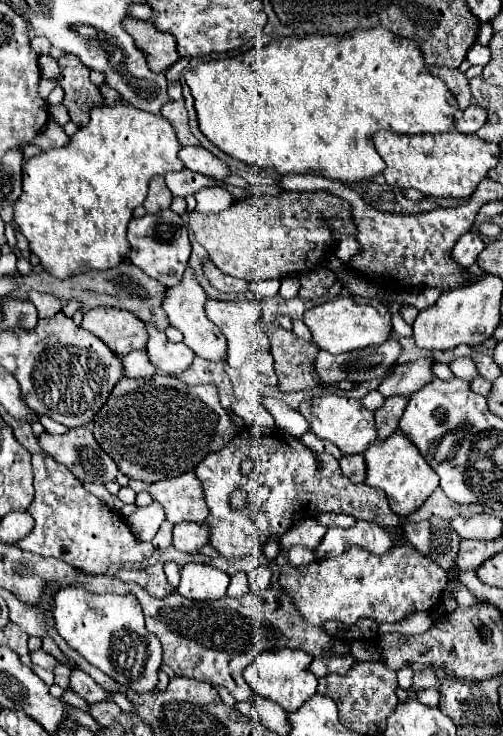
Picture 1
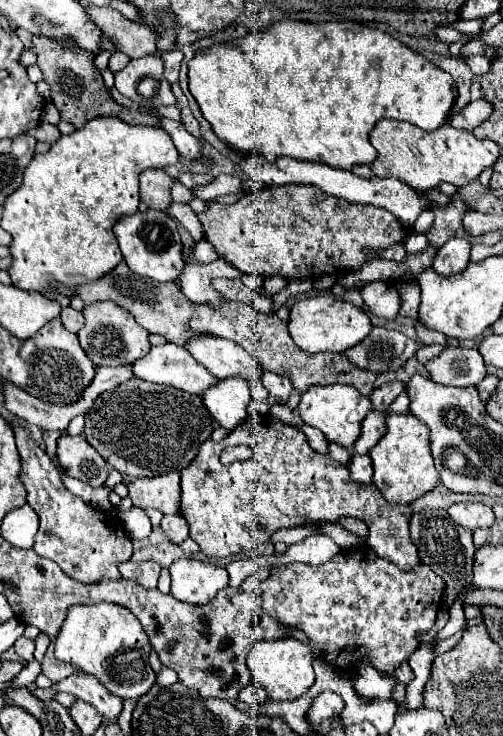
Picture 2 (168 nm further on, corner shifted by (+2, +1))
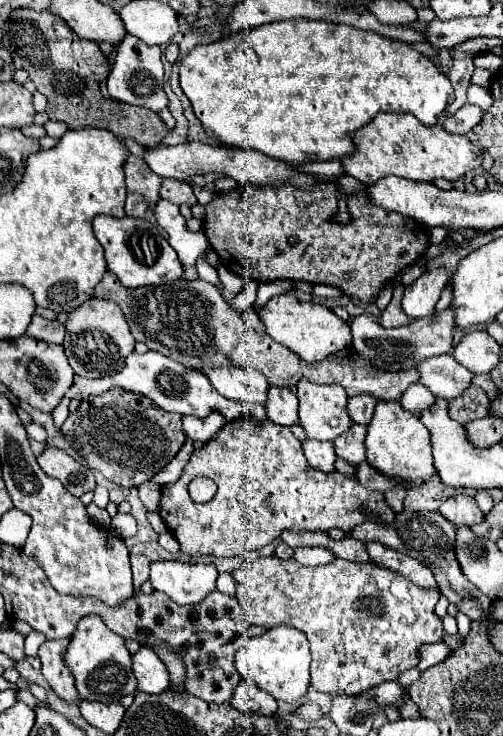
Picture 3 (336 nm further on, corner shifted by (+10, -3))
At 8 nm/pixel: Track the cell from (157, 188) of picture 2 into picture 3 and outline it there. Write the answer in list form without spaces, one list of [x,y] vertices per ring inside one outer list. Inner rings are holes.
[[[129,156],[125,162],[125,184],[129,192],[137,192],[141,194],[149,208],[157,206],[157,202],[161,200],[159,190],[161,190],[161,182],[163,178],[157,176],[153,170],[149,170],[147,162],[139,156]]]

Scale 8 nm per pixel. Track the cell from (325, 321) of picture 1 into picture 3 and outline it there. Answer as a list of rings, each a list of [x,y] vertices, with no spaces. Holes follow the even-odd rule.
[[[281,294],[281,296],[271,298],[265,304],[265,308],[259,312],[259,316],[265,324],[265,332],[275,342],[293,350],[305,362],[321,362],[329,354],[335,354],[335,352],[349,348],[351,340],[353,340],[351,330],[349,330],[349,322],[335,316],[333,310],[329,310],[323,304],[315,304],[311,300],[299,302],[291,294]]]

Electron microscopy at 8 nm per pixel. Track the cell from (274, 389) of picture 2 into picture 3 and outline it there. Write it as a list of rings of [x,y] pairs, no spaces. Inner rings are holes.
[[[269,386],[265,408],[271,422],[283,426],[297,424],[297,396],[289,388]]]

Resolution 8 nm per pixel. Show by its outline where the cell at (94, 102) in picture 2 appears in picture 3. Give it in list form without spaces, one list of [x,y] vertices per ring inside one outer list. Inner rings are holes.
[[[17,8],[11,20],[3,26],[3,46],[11,52],[15,66],[29,72],[29,80],[35,88],[47,96],[47,116],[53,122],[63,122],[67,128],[77,130],[85,126],[107,128],[121,138],[131,138],[145,148],[155,148],[169,132],[161,116],[153,110],[115,104],[101,96],[99,82],[107,78],[111,66],[99,46],[89,40],[77,38],[63,18],[49,12],[35,12],[29,8]]]

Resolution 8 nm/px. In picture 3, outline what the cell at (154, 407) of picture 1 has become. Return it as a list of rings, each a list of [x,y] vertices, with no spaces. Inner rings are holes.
[[[111,388],[105,394],[85,398],[75,414],[63,424],[61,434],[87,460],[93,470],[99,470],[117,486],[141,486],[159,474],[181,450],[185,432],[181,414],[169,414],[161,406],[149,402],[143,394],[133,394],[121,388]]]

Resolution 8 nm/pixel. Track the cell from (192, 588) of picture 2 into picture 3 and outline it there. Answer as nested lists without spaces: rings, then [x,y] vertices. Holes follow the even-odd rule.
[[[175,560],[153,562],[151,578],[155,590],[165,592],[179,606],[197,604],[215,590],[219,572],[213,564],[185,564]]]

